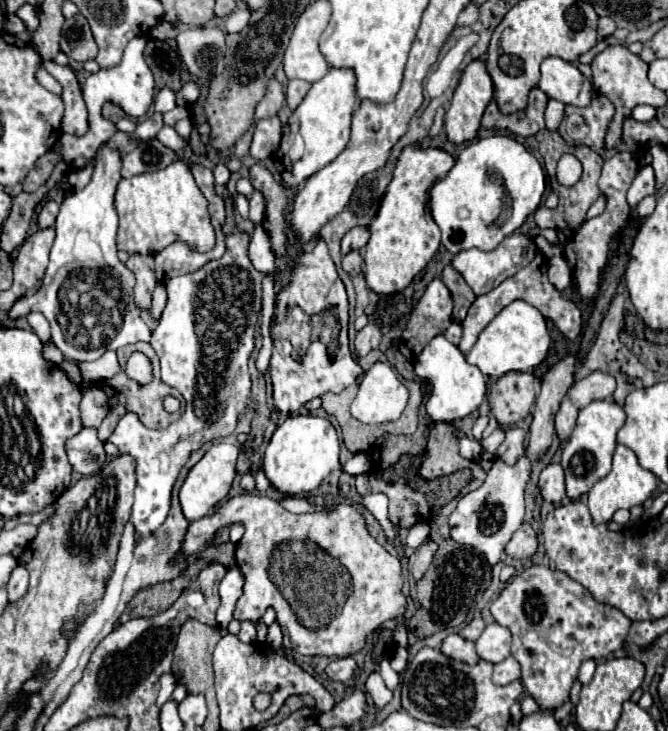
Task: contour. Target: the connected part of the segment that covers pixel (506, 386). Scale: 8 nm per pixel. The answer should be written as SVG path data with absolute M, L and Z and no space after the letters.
M508 372L490 384L488 404L490 412L500 422L500 428L481 440L482 452L496 452L506 430L518 420L526 418L534 398L534 376L530 372Z

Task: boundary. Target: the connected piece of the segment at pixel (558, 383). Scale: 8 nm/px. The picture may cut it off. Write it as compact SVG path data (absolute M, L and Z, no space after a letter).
M566 356L564 360L554 364L542 380L542 390L536 398L536 406L532 414L534 420L532 420L530 434L528 434L528 446L524 452L532 460L538 460L540 456L544 456L552 444L554 416L558 412L558 406L564 394L574 382L574 368L576 368L576 358Z

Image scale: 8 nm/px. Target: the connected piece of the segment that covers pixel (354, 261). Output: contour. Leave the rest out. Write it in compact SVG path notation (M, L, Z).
M350 252L350 254L346 254L346 256L342 258L342 268L344 268L344 272L348 272L352 278L362 272L362 264L364 264L364 260L362 260L360 252Z

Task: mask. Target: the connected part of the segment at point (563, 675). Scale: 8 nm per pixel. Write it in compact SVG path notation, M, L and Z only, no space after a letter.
M530 566L514 576L500 596L492 602L490 612L494 620L512 632L512 656L522 666L522 684L540 708L558 708L568 700L568 692L578 678L578 668L584 660L602 660L624 646L632 620L608 604L600 604L576 580L560 570L548 566Z

